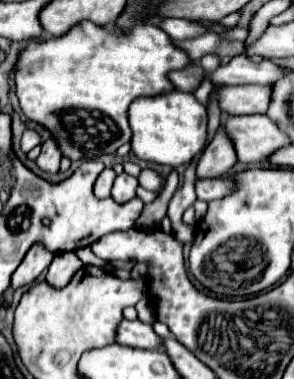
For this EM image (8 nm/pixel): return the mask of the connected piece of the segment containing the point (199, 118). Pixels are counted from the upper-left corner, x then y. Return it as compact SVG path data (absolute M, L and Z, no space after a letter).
M173 91L165 97L141 97L129 107L129 125L133 131L131 147L139 159L149 163L179 167L193 161L207 149L207 111L193 93Z

